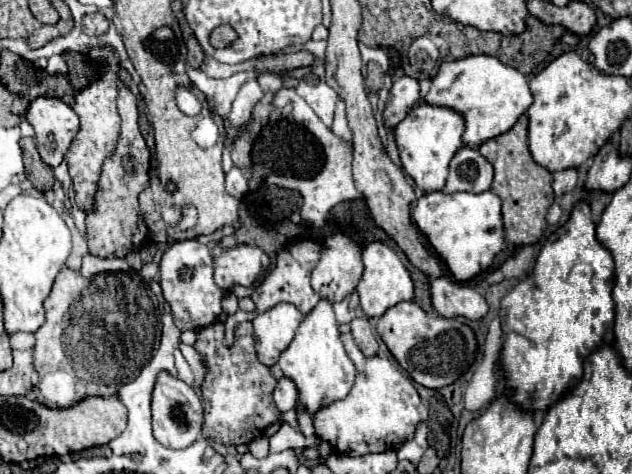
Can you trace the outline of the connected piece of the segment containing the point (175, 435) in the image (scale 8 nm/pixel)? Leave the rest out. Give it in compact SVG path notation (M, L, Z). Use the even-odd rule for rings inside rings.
M165 370L157 376L151 394L151 414L153 414L153 436L165 448L187 448L201 434L201 424L203 424L201 398L195 394L195 390L189 384L171 376Z

